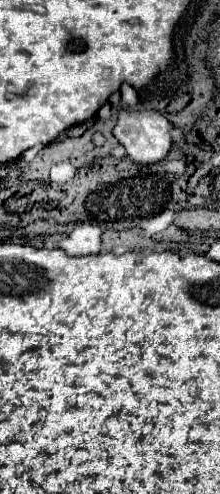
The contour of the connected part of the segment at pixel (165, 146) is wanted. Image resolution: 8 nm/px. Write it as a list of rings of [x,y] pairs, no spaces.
[[[121,109],[113,135],[135,163],[151,165],[165,159],[171,149],[169,127],[171,123],[159,111]]]

